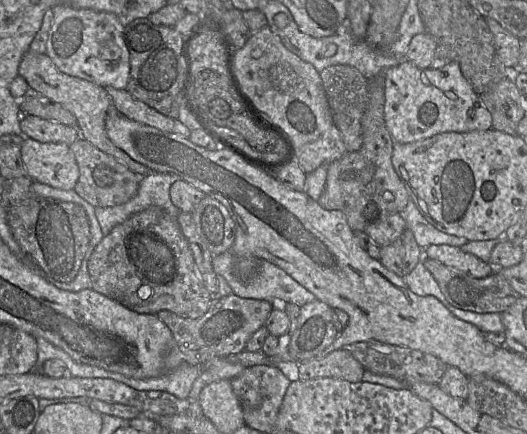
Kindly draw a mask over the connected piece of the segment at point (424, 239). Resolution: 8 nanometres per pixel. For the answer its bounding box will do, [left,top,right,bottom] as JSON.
[401,196,468,250]

